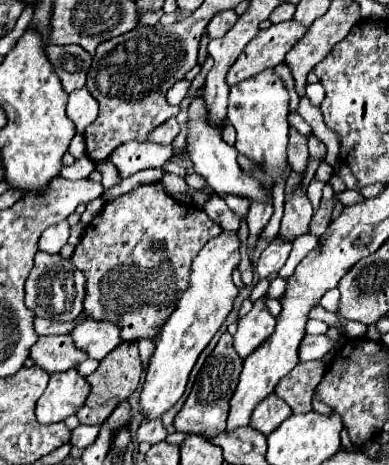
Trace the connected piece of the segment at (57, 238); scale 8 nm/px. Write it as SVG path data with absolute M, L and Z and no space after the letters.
M68 221L52 225L42 233L38 247L40 247L40 251L46 251L46 253L58 253L60 247L68 241L68 235L70 235Z

